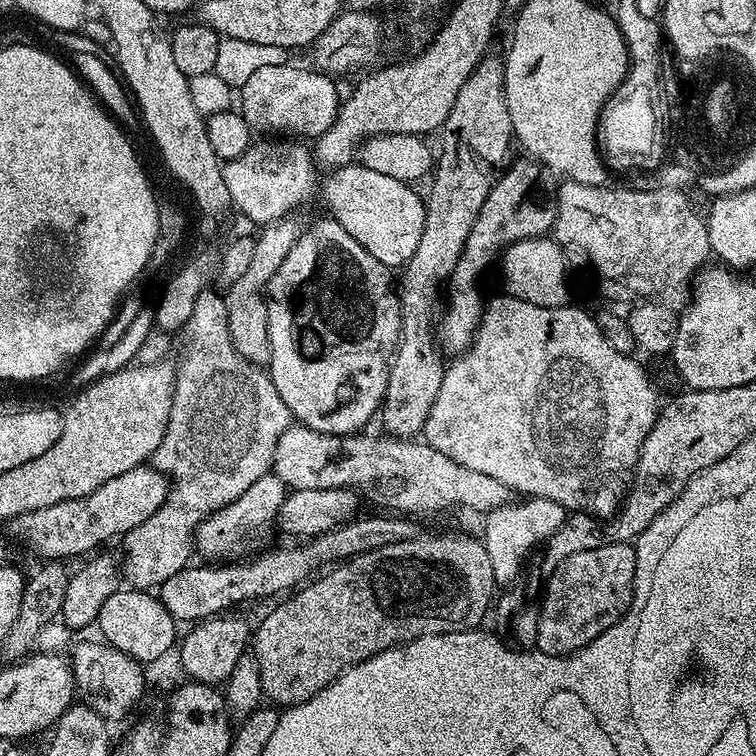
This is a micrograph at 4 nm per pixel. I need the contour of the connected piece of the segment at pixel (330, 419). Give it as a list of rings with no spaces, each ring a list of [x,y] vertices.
[[[331,218],[320,220],[317,224],[305,227],[297,236],[295,242],[290,246],[290,252],[286,258],[282,258],[282,266],[274,273],[274,278],[270,278],[266,289],[266,299],[268,302],[268,362],[266,371],[272,377],[274,386],[286,402],[286,406],[292,412],[293,421],[304,424],[310,430],[330,434],[331,436],[350,436],[359,433],[368,424],[368,419],[374,417],[381,411],[381,404],[384,400],[387,388],[387,376],[391,369],[393,356],[399,346],[400,334],[400,298],[397,289],[392,286],[393,273],[374,254],[370,254],[346,230],[342,225]]]

